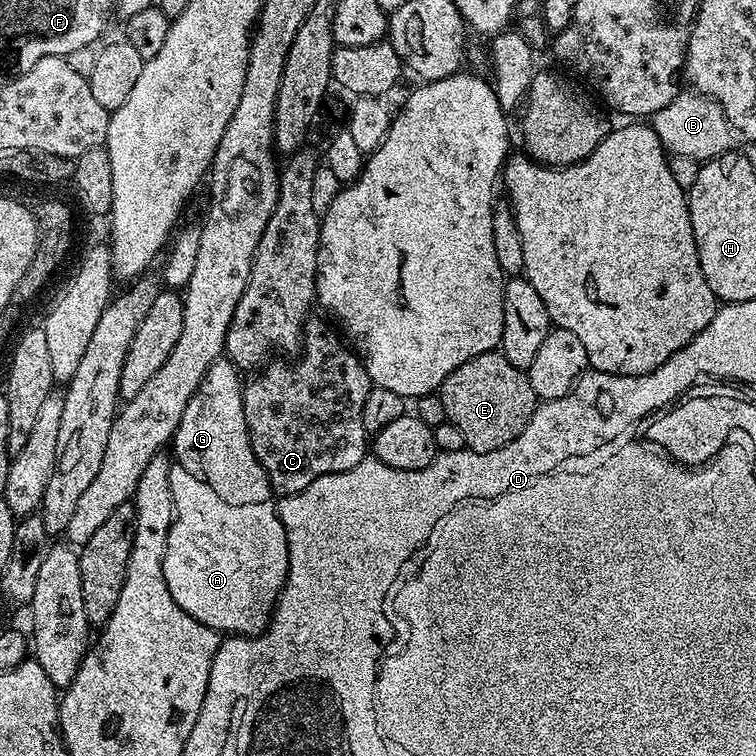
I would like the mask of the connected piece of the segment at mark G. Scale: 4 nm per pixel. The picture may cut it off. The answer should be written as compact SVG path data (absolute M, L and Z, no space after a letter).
M227 358L212 361L198 390L186 402L182 422L170 441L175 463L203 479L228 503L268 502L274 493L262 462L250 446L244 414L244 384L241 373Z

